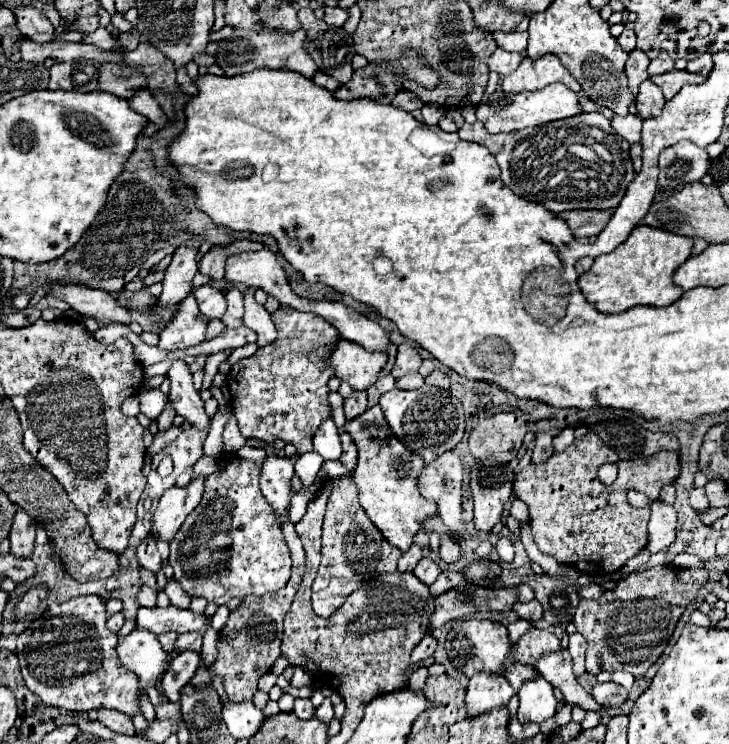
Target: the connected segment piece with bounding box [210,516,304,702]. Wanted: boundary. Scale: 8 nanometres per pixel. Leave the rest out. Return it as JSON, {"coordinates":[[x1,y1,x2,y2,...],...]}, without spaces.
{"coordinates":[[288,516,282,522,282,532,284,532,284,540,290,548,290,556,292,556,292,576,290,576,288,584,282,590,272,592,268,596,246,596,244,602,230,612,228,622,222,628,218,644,216,644,218,646,216,660,214,660,214,664,210,664,210,672,214,676,222,678,224,692,230,696,232,702,252,700,252,696,258,690,256,688,258,678,264,672,268,672,272,668,274,660,280,656,282,620,290,608,290,602,292,602,292,598,300,586,302,574,304,574,304,548,294,530,294,522]]}

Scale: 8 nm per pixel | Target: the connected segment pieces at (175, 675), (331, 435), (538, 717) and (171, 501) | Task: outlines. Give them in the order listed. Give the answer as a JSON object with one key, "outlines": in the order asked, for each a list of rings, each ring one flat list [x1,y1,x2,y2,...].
{"outlines":[[[184,650,172,658,172,662,170,662,170,666,162,678,162,688,164,688,164,694,168,696,170,702,180,700,180,696,178,696,180,688,190,682,198,664,200,664,198,652,190,652,190,650]],[[332,418,320,424,320,428,314,434,314,452,318,452,324,460,338,460,342,454,340,448,340,434]],[[544,678,530,680,522,684,518,690,520,708,518,708,518,720,520,724,542,724,544,720,552,718,556,714,556,698,552,692,552,684,548,684]],[[198,476,186,488,172,486,162,494,152,514,152,532,156,532,158,540,170,542,186,516,198,506,204,492,204,478,206,476]]]}

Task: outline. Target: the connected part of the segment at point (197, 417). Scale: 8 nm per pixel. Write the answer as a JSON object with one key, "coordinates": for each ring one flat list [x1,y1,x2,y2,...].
{"coordinates":[[184,360,172,362,170,370,166,372,170,380,170,394,168,400,174,406,176,414,186,418,196,428,208,428,210,418,204,412,204,402,198,396,198,390,192,384,192,374]]}

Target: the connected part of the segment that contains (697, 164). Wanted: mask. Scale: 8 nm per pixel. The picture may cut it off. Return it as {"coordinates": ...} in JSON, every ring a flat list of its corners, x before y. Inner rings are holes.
{"coordinates":[[682,140,660,154,658,184,662,188,682,188,688,182,700,180,710,166,710,158,704,148]]}

